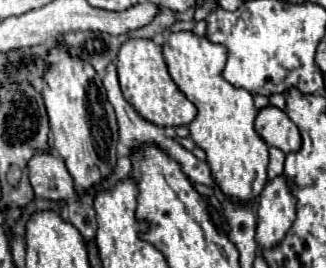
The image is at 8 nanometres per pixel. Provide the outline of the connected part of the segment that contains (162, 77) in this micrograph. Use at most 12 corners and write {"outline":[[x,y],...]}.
{"outline":[[151,39],[123,43],[123,97],[159,127],[189,125],[197,107],[169,77]]}

